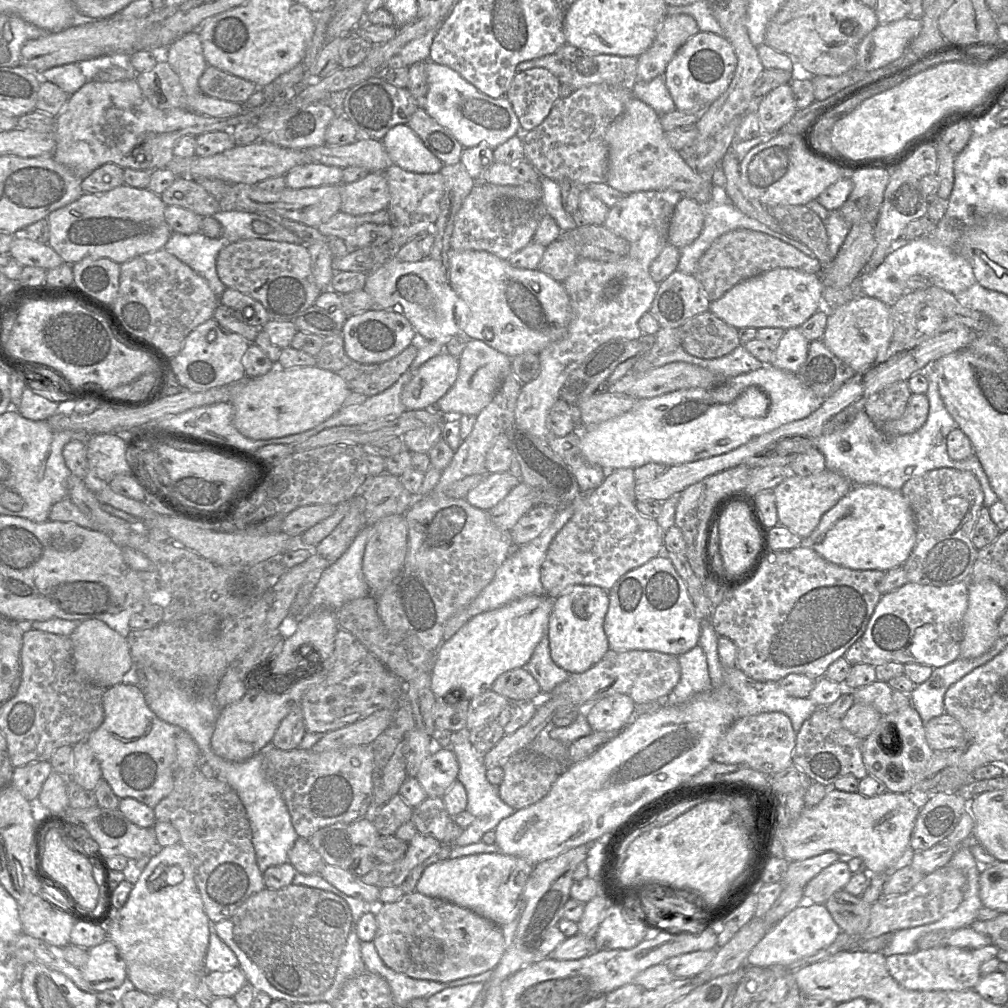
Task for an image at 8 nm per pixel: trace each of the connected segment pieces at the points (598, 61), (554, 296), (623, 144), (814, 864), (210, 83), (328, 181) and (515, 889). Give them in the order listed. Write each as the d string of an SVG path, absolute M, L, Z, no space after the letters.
M566 43L553 54L521 62L517 66L517 72L545 68L557 77L561 84L570 85L575 90L591 84L607 84L632 91L637 82L637 65L638 57L595 54Z
M450 249L448 280L469 308L463 334L483 341L510 358L526 352L540 353L567 332L571 320L570 298L562 282L540 269L516 268L508 260L487 251Z
M631 97L623 113L606 132L608 169L606 183L625 195L648 190L675 190L683 195L694 195L702 188L703 178L674 150L665 138L660 115L645 102Z
M826 851L804 860L789 861L782 883L784 885L799 885L804 888L824 868L840 859L840 855L836 852Z
M208 65L198 81L201 92L210 97L244 103L257 89L257 85L240 77Z
M316 162L298 165L284 175L286 187L300 189L342 184L343 169Z
M501 852L449 858L429 866L416 891L467 908L501 928L515 919L517 903L534 866L522 858Z

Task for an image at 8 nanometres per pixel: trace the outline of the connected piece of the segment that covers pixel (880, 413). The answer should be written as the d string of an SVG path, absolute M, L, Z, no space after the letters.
M896 381L873 394L864 411L876 424L900 418L907 407L911 391L907 381Z

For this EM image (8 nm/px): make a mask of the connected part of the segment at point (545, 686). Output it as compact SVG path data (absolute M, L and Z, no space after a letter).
M548 633L536 646L525 668L540 685L543 696L548 696L557 685L570 676L552 660Z

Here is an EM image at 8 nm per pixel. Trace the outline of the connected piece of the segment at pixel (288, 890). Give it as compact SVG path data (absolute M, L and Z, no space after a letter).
M290 884L281 889L265 887L252 894L232 916L233 938L264 972L277 990L292 996L320 995L333 984L340 956L350 933L353 916L347 902L332 892Z

